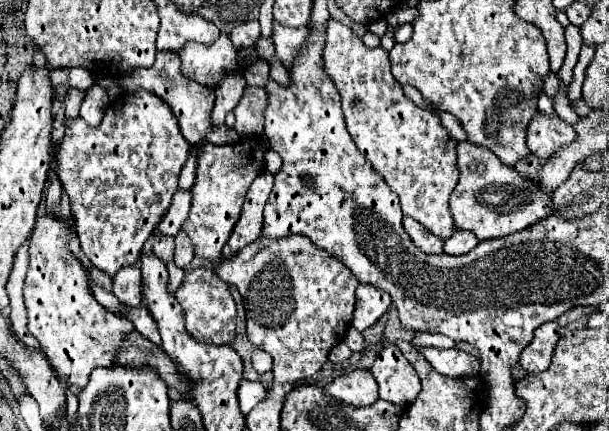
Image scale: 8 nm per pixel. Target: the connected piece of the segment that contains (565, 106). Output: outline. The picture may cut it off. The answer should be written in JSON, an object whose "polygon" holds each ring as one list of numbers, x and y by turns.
{"polygon":[[560,91,556,97,554,97,554,105,556,105,556,111,558,111,558,117,562,117,564,121,578,121,580,117,576,115,576,111,572,109,570,101,564,97,564,93]]}

